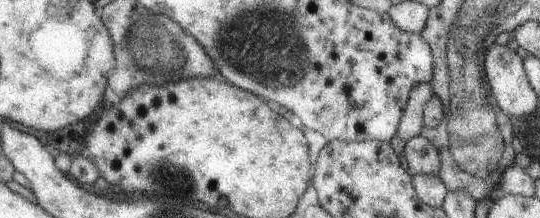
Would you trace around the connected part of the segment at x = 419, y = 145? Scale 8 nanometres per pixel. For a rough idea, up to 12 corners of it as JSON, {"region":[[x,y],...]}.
{"region":[[420,134],[404,142],[407,171],[438,176],[439,154]]}

